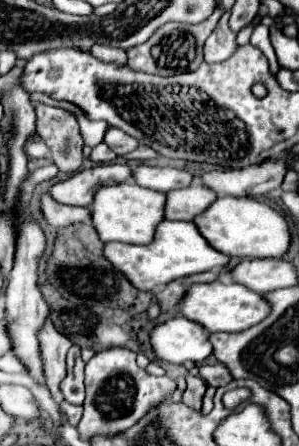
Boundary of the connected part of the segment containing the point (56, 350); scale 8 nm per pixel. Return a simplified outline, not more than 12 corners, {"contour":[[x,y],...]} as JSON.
{"contour":[[47,320],[39,334],[47,388],[57,404],[71,340]]}

